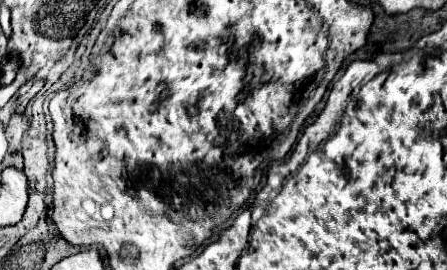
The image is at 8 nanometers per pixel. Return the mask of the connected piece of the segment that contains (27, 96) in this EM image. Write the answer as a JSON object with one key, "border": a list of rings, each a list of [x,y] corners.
{"border":[[[36,81],[36,83],[34,83],[34,85],[24,93],[24,95],[20,95],[20,97],[18,97],[18,107],[16,107],[16,111],[18,111],[18,113],[24,113],[28,101],[30,101],[30,99],[32,99],[32,97],[42,89],[42,87],[44,87],[44,81]]]}

